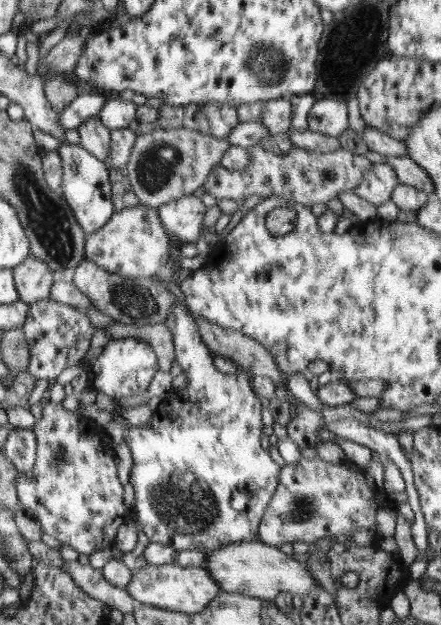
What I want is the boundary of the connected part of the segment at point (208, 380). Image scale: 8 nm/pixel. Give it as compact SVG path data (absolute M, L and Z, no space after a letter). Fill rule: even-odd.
M172 279L167 288L177 303L171 306L163 322L169 328L169 336L175 346L174 359L182 366L188 377L186 388L170 390L158 408L153 411L147 424L130 428L123 444L128 446L133 459L129 482L136 496L137 520L144 528L150 542L171 546L174 550L209 552L229 544L259 540L259 526L264 512L274 495L280 479L280 466L272 460L269 452L261 447L262 398L253 389L253 374L239 370L230 375L216 369L213 354L202 340L199 326L189 311L184 293ZM244 492L249 501L244 510L234 510L230 501L232 494Z

